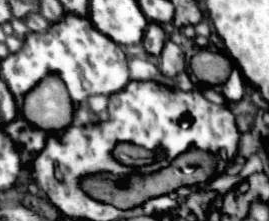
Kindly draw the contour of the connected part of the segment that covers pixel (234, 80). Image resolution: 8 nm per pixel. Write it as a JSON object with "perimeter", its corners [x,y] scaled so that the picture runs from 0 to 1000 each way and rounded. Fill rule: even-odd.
{"perimeter":[[[874,303],[866,312],[866,330],[851,339],[851,357],[844,357],[844,376],[829,376],[829,394],[822,394],[822,421],[829,421],[829,439],[844,448],[844,457],[896,457],[896,439],[903,439],[903,421],[911,421],[911,394],[903,394],[903,339],[896,339],[896,321]]]}

